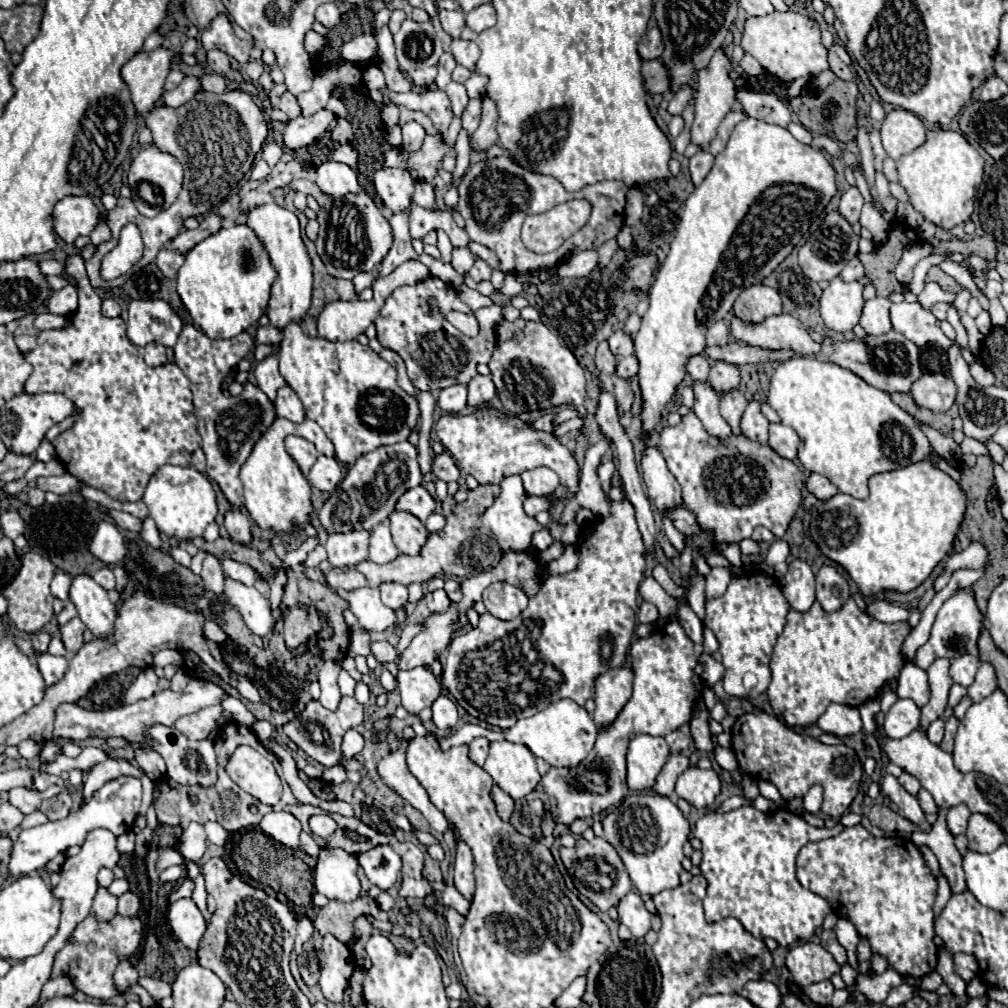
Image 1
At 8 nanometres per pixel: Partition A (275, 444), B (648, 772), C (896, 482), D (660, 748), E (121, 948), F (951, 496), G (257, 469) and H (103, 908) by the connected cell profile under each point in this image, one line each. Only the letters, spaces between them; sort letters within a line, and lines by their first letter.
A G
B D
C F
E
H

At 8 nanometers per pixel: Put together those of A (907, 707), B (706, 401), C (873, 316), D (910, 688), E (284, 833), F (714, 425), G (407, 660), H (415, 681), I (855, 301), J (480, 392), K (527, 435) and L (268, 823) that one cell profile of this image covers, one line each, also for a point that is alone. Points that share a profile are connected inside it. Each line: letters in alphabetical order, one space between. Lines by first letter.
A
B F
C
D
E L
G
H
I
J
K

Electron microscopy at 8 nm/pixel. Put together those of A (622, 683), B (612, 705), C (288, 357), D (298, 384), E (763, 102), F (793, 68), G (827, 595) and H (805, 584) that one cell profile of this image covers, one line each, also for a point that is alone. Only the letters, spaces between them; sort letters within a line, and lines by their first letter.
A B
C D
E
F
G
H

